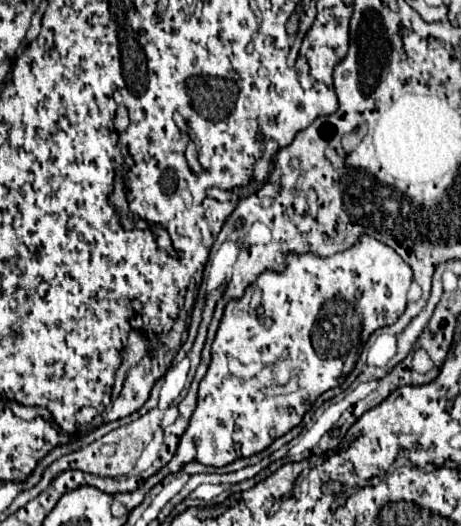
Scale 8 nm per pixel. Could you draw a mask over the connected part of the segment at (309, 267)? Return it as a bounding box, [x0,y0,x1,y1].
[158,235,412,479]

